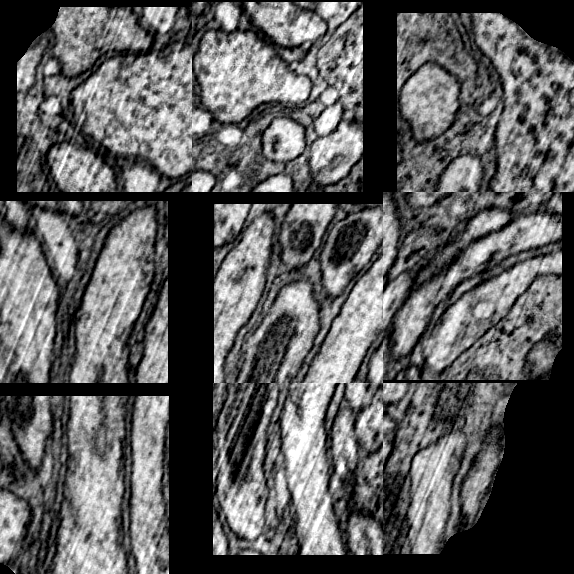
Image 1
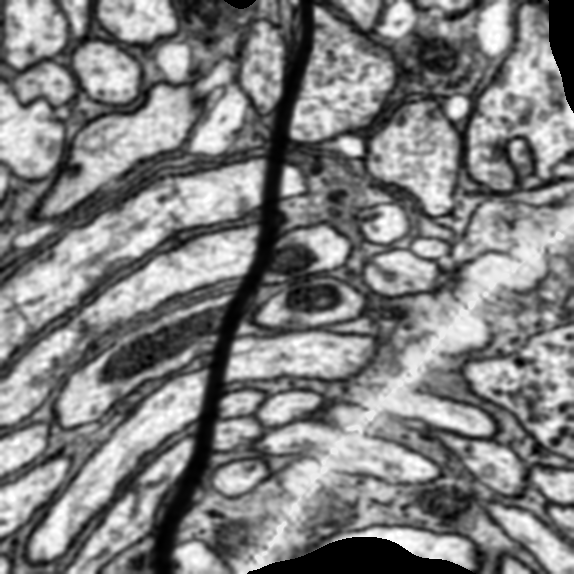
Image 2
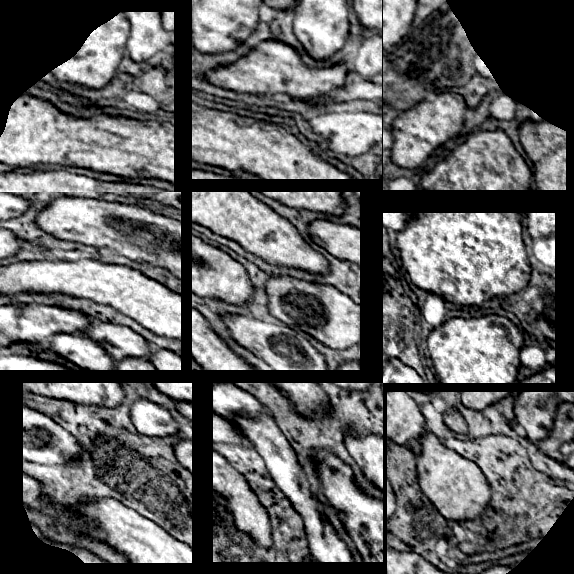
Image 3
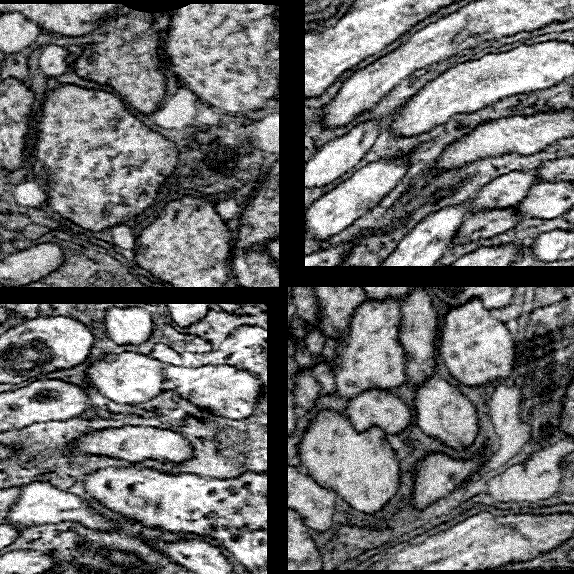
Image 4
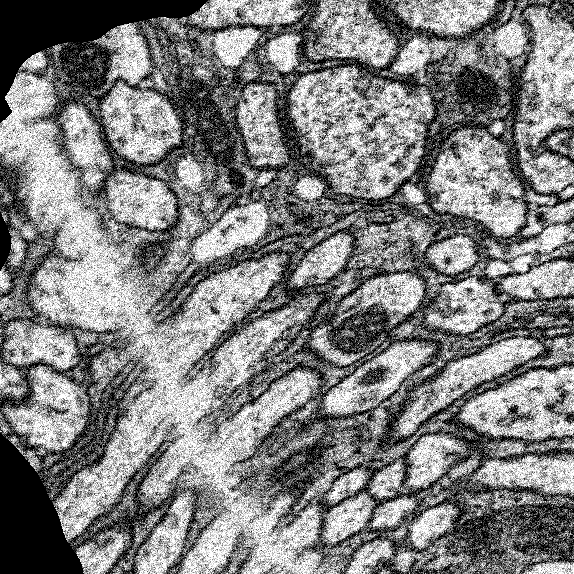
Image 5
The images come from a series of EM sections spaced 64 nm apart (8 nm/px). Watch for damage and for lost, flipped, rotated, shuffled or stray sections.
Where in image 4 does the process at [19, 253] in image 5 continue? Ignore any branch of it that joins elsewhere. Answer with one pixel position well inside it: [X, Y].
[308, 391]

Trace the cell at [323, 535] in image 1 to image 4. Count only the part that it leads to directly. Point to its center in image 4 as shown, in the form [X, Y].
[526, 135]

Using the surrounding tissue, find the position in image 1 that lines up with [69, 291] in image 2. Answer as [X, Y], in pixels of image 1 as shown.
[110, 468]

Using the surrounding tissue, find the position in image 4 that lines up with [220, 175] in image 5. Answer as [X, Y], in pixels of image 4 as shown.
[534, 429]

